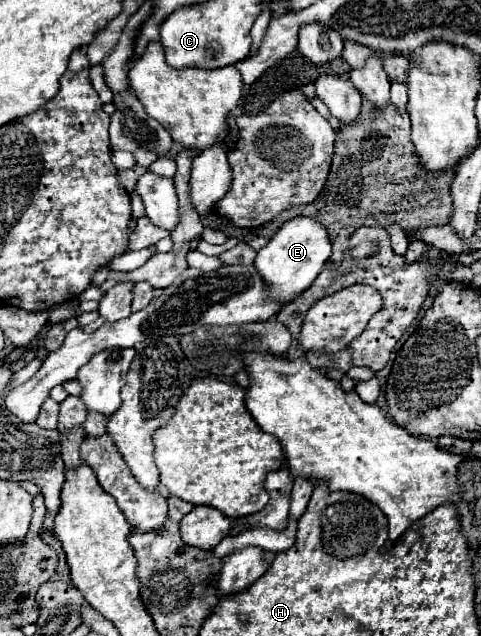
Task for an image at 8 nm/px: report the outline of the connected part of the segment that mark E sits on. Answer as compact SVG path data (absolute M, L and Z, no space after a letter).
M295 217L287 221L273 239L257 253L255 267L267 283L267 295L273 301L289 301L315 281L321 273L325 261L331 257L331 239L323 223L317 223L309 217Z

